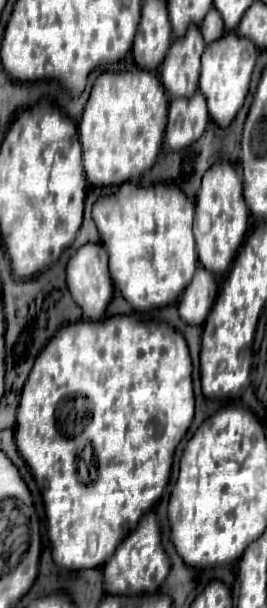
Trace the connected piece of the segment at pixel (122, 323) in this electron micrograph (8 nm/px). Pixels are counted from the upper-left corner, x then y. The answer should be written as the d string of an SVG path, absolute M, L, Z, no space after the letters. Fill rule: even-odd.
M114 315L104 321L86 321L80 319L76 323L64 325L52 339L50 343L42 349L42 355L34 361L34 367L28 375L26 387L22 391L20 407L18 407L18 421L16 421L16 445L20 455L26 459L30 465L34 479L38 487L42 489L44 505L46 505L46 519L48 519L48 537L52 543L52 559L56 565L66 567L66 569L92 569L92 567L102 567L110 555L114 555L116 547L120 541L138 525L140 517L158 503L162 497L170 469L172 469L172 455L184 433L188 431L190 423L194 419L194 391L192 391L192 361L188 353L186 339L180 331L170 327L168 323L154 323L154 321L138 321L132 315ZM86 445L90 445L94 451L94 461L96 461L96 479L94 473L86 473Z

